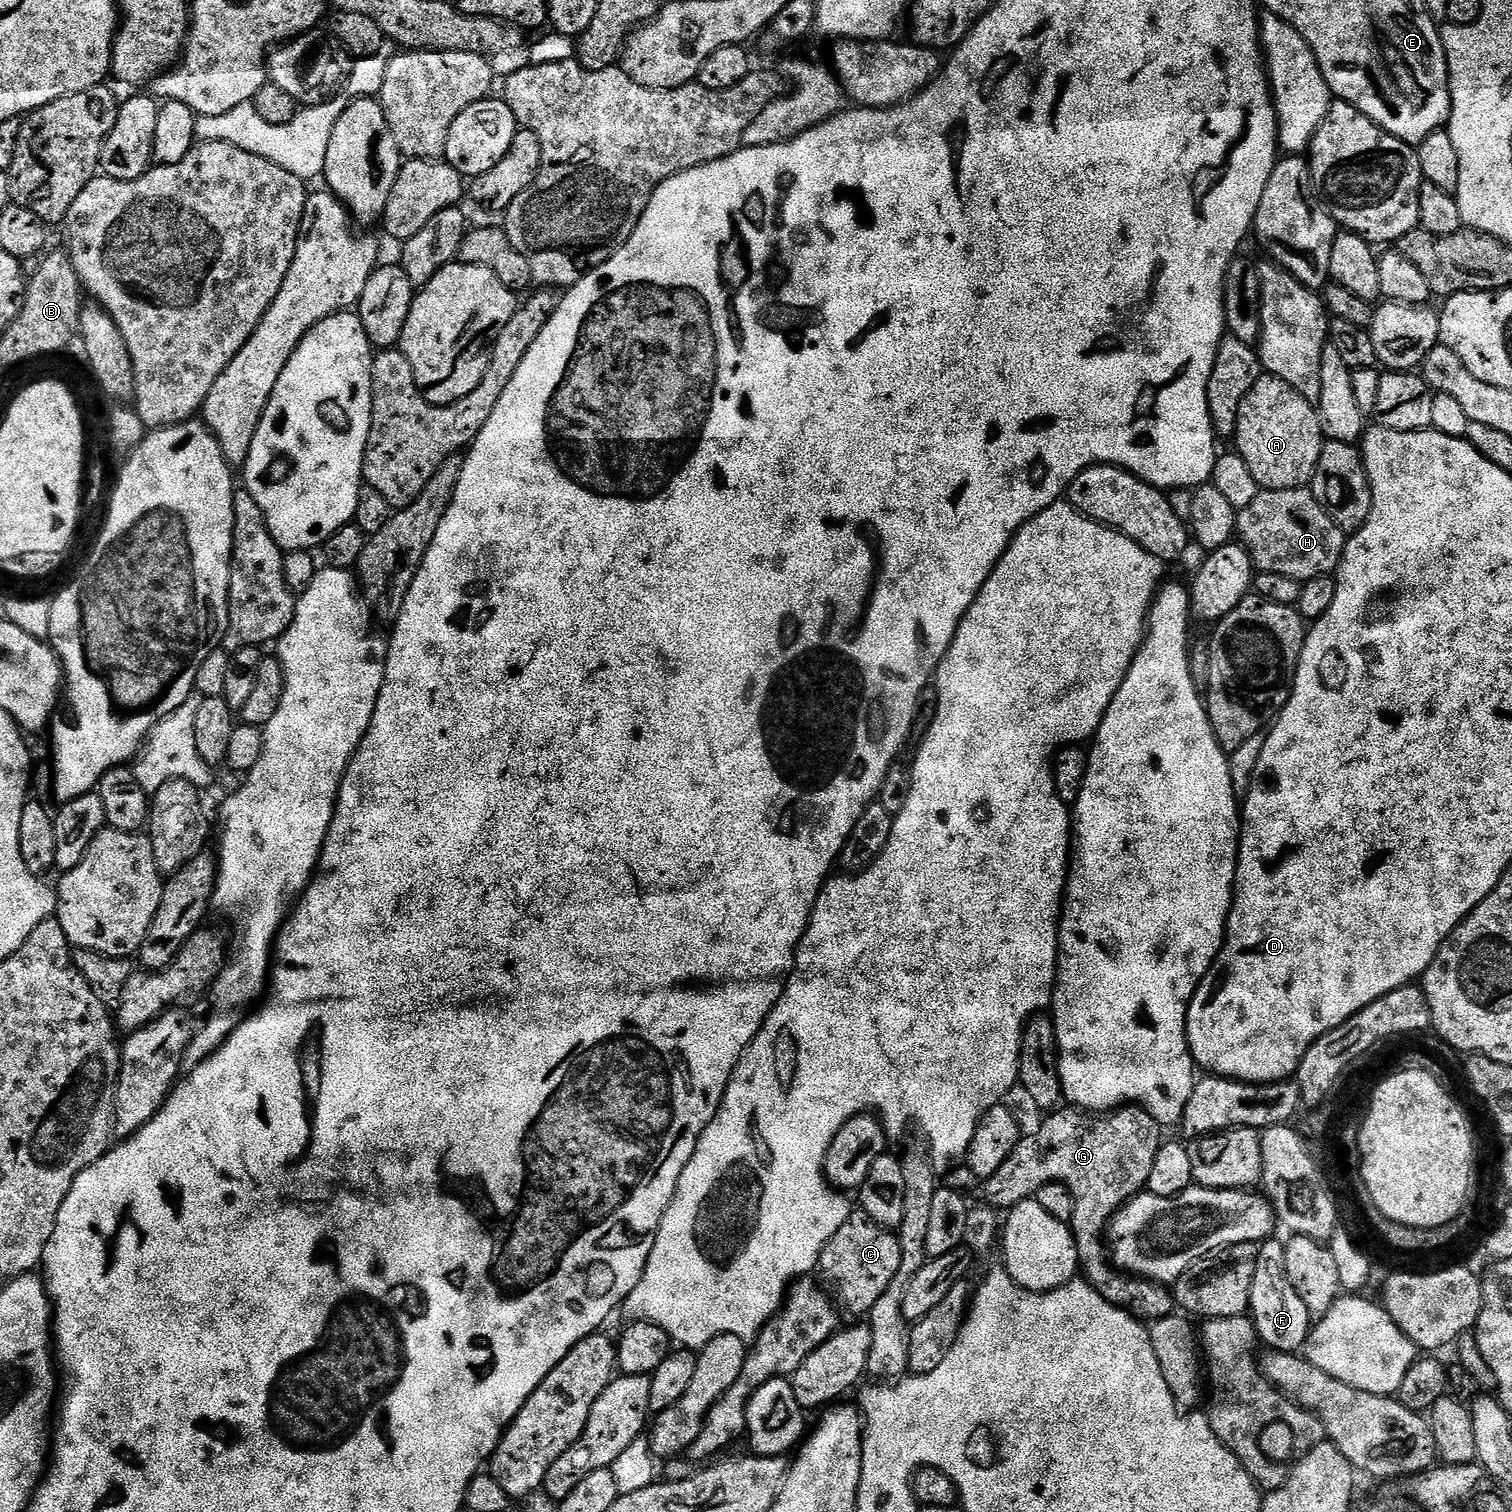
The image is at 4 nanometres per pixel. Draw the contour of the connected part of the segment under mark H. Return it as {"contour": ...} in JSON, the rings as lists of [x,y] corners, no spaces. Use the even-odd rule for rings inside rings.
{"contour":[[[1311,487],[1261,490],[1250,506],[1236,513],[1236,536],[1250,554],[1256,572],[1286,574],[1301,582],[1332,576],[1340,567],[1346,533],[1322,510]]]}

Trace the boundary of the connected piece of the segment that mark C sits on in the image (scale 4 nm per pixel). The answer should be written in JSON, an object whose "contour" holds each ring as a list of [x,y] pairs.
{"contour":[[[856,1210],[846,1222],[842,1222],[838,1234],[834,1234],[834,1238],[830,1238],[830,1242],[826,1242],[820,1251],[818,1272],[824,1275],[823,1283],[835,1293],[838,1300],[840,1295],[839,1303],[843,1311],[853,1312],[856,1318],[860,1318],[872,1309],[882,1294],[886,1294],[886,1286],[894,1282],[894,1274],[898,1274],[900,1263],[902,1246],[899,1235],[891,1228],[878,1226],[878,1222]]]}

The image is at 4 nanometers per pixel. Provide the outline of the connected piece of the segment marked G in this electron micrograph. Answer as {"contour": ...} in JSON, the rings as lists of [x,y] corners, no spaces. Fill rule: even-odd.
{"contour":[[[1064,1106],[1053,1111],[1040,1124],[1040,1129],[1033,1136],[1021,1135],[1018,1146],[1014,1146],[1014,1154],[1006,1158],[1006,1162],[994,1175],[983,1181],[984,1196],[989,1205],[999,1205],[999,1200],[1008,1196],[1008,1184],[1032,1184],[1039,1186],[1058,1182],[1064,1184],[1070,1194],[1074,1194],[1074,1218],[1071,1222],[1072,1237],[1076,1240],[1076,1249],[1080,1259],[1079,1271],[1090,1287],[1098,1290],[1106,1302],[1124,1309],[1141,1322],[1161,1320],[1173,1315],[1174,1296],[1165,1285],[1155,1284],[1153,1280],[1144,1280],[1140,1276],[1133,1276],[1120,1271],[1110,1259],[1109,1249],[1106,1247],[1105,1232],[1112,1216],[1125,1202],[1139,1196],[1148,1187],[1150,1170],[1154,1167],[1154,1158],[1158,1154],[1162,1143],[1162,1125],[1153,1118],[1147,1110],[1139,1106],[1121,1106],[1110,1112],[1097,1114],[1081,1110],[1075,1106]]]}

